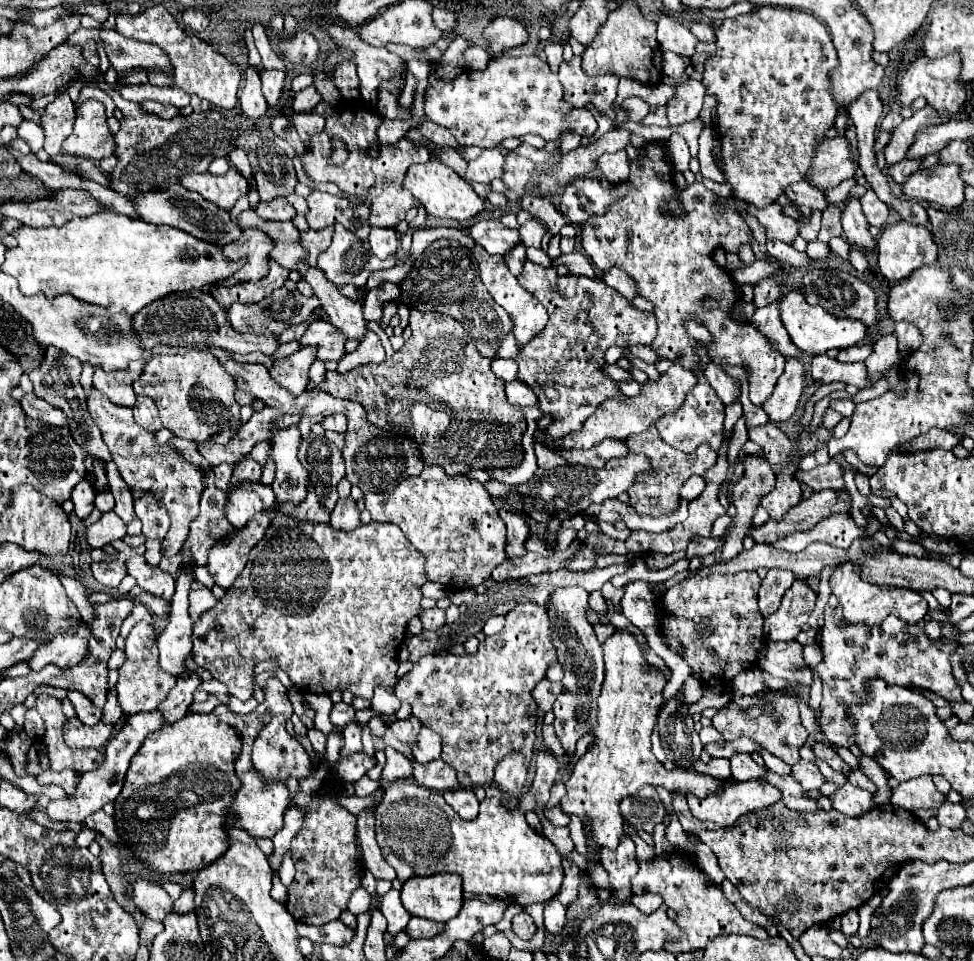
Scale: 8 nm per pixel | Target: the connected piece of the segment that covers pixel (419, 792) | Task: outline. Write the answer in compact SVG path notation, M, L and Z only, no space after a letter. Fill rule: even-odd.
M397 780L385 788L383 800L375 808L375 834L377 844L383 852L387 864L391 864L397 872L397 880L403 884L413 876L431 876L441 872L459 874L463 878L463 890L471 894L489 894L493 898L505 900L507 904L529 906L535 902L549 902L557 896L563 882L563 866L561 854L549 842L549 838L533 832L525 820L521 810L515 814L503 810L497 798L485 798L481 802L479 816L475 820L455 818L451 820L451 806L445 802L443 794L429 792L415 782Z

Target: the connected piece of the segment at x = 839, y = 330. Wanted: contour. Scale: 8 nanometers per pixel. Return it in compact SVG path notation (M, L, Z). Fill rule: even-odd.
M791 292L781 300L781 320L791 336L791 342L811 356L823 354L831 348L849 348L853 344L859 344L867 336L867 326L861 320L835 318L821 306L807 306L807 302L803 302L803 296L799 292Z

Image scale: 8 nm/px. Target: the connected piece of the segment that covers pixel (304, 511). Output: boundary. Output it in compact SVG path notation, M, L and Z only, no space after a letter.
M309 484L309 494L301 502L301 506L285 504L283 510L289 512L289 514L293 514L293 516L299 516L303 520L309 520L309 522L329 522L329 512L323 508L319 496L313 490L313 484Z

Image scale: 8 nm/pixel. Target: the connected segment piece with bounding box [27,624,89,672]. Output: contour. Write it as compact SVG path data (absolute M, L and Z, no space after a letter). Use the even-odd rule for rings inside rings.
M81 624L77 634L73 634L73 636L65 634L65 636L55 638L55 642L49 642L47 646L39 646L27 664L33 672L45 668L47 664L53 664L61 670L71 668L71 666L79 664L86 655L88 639L87 626Z

